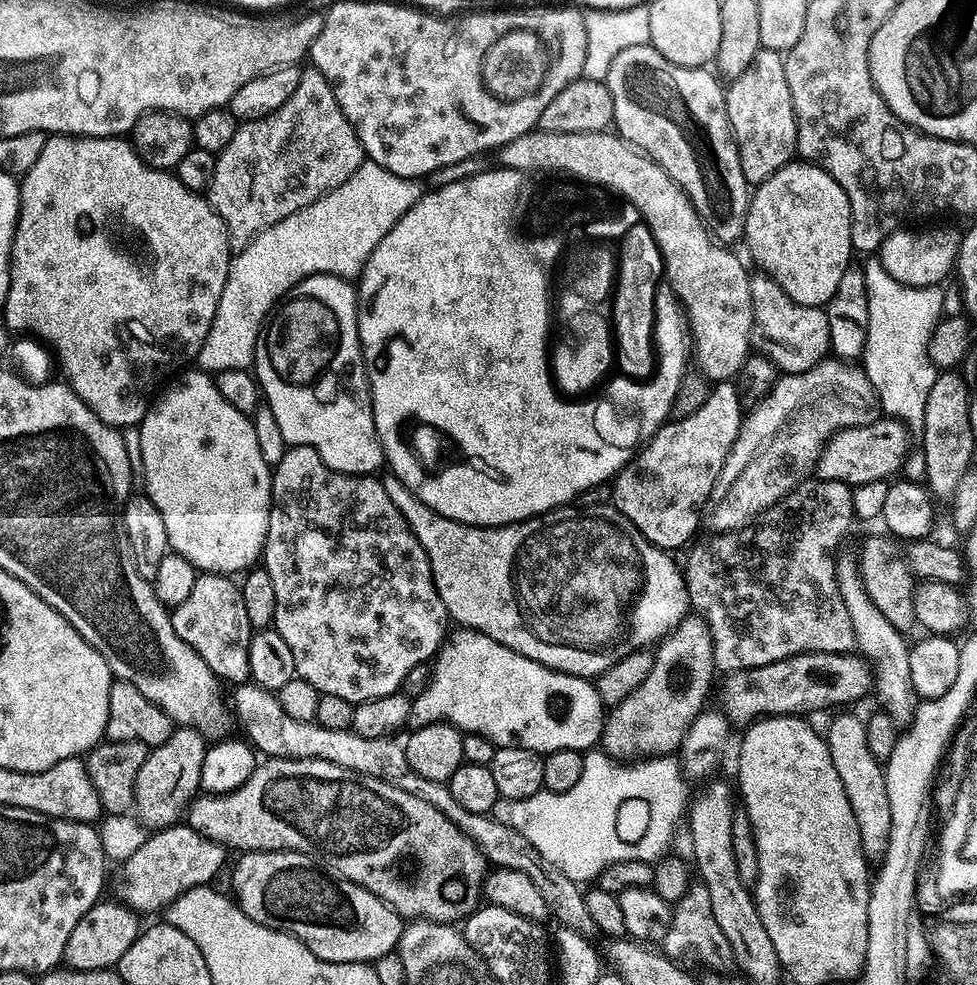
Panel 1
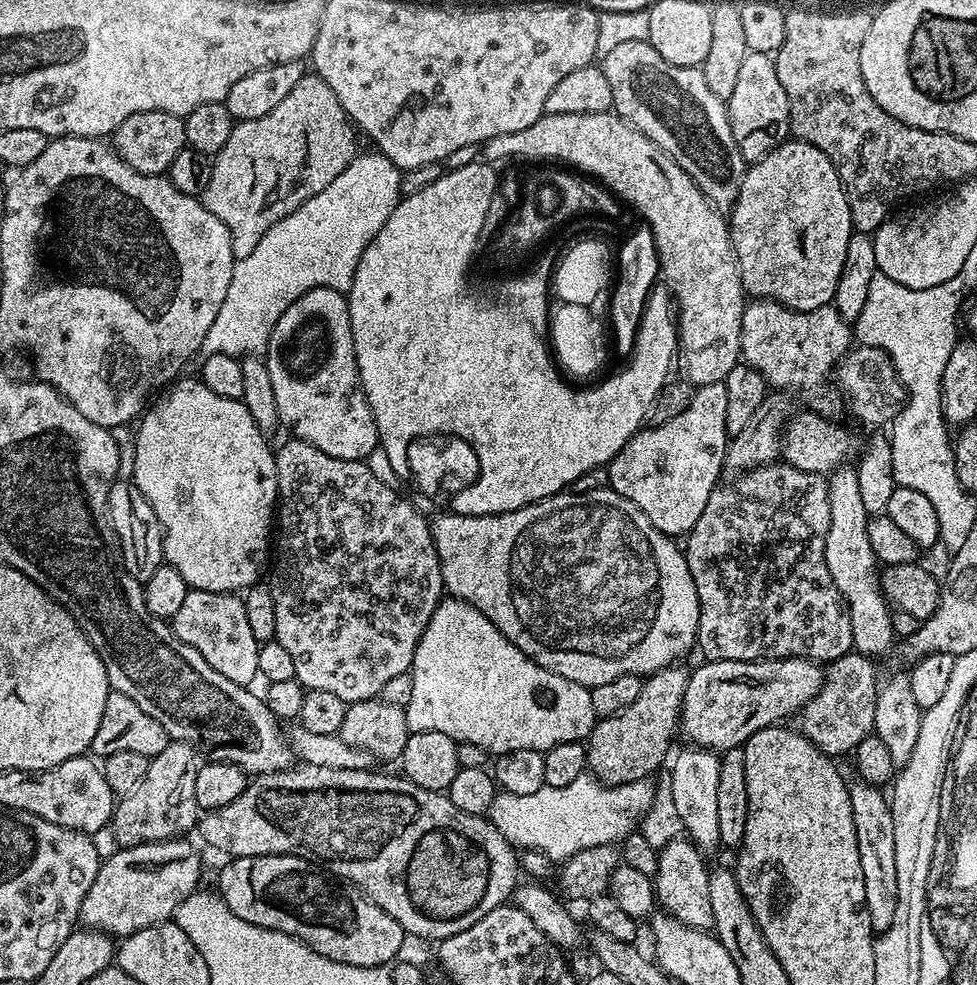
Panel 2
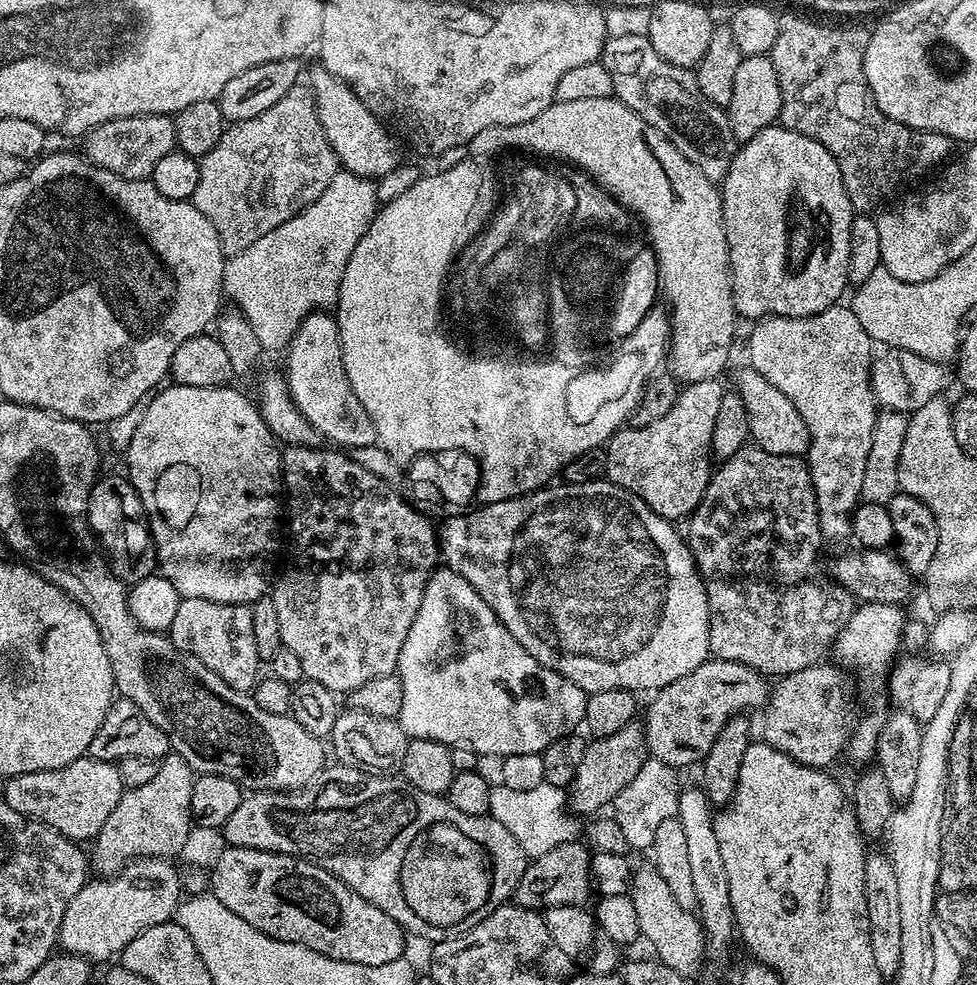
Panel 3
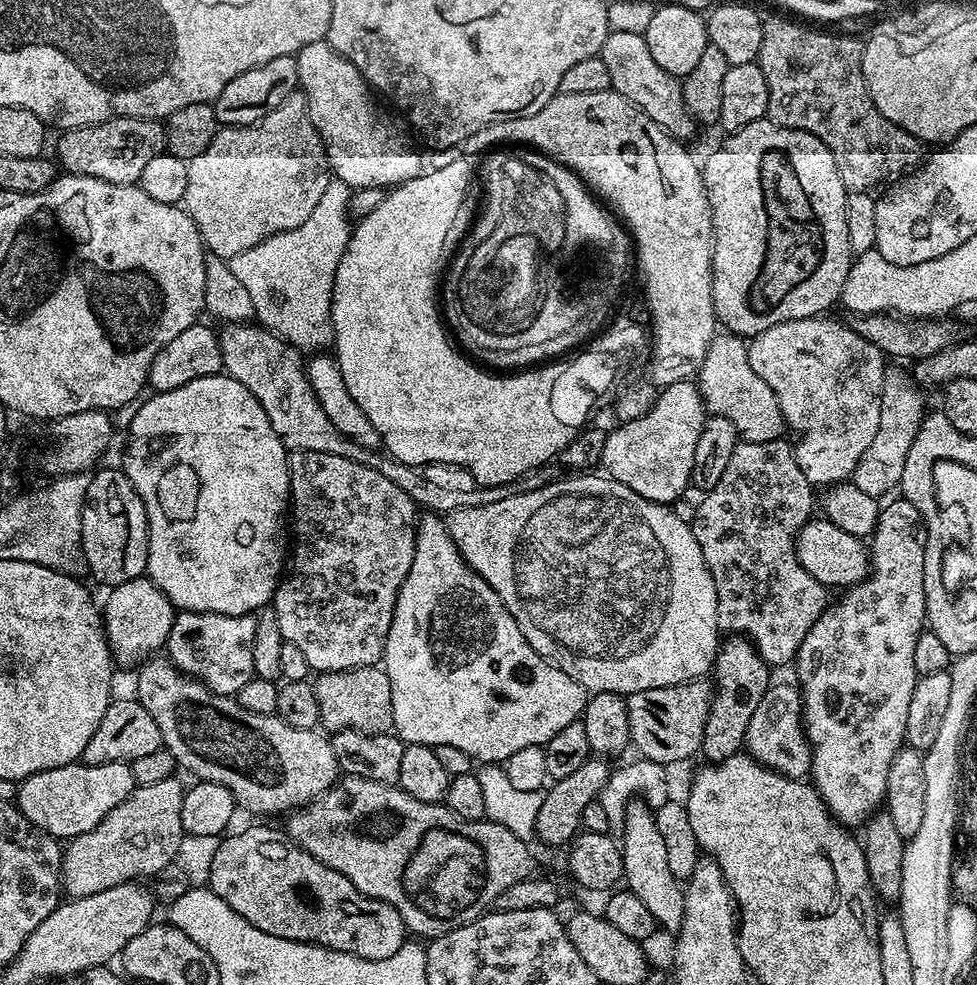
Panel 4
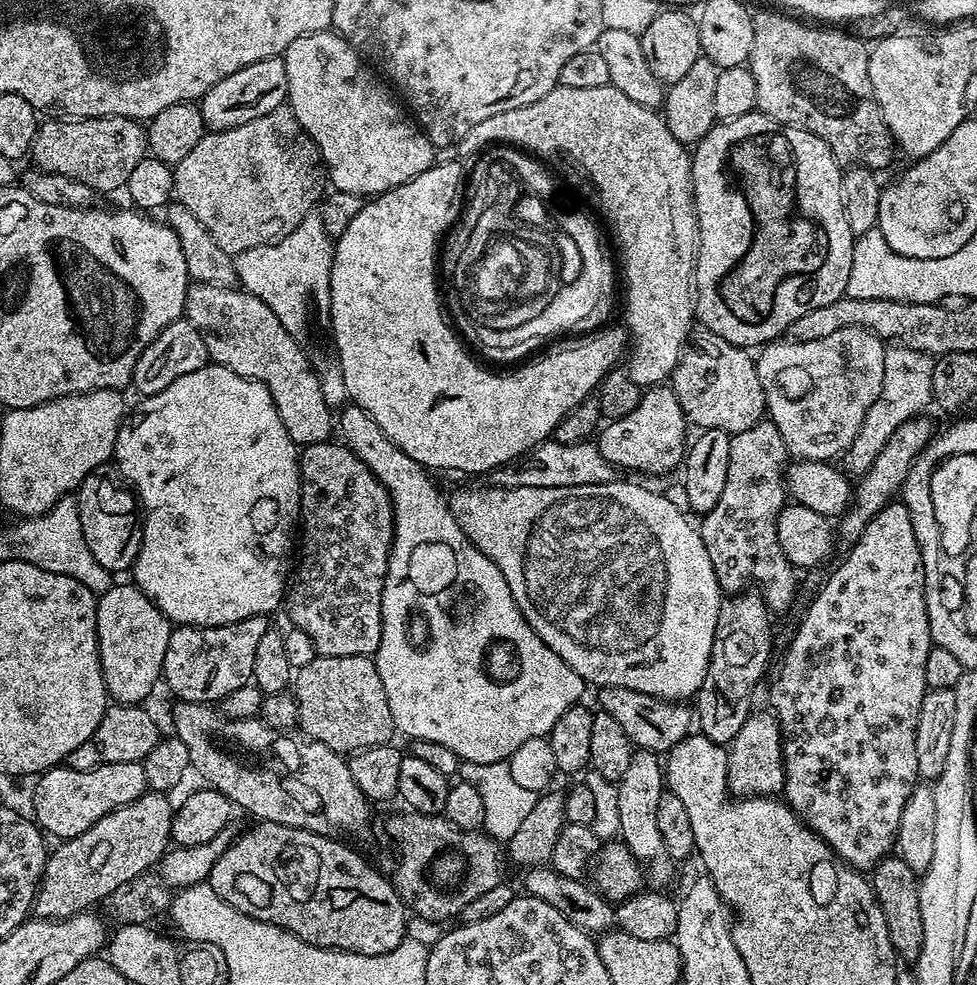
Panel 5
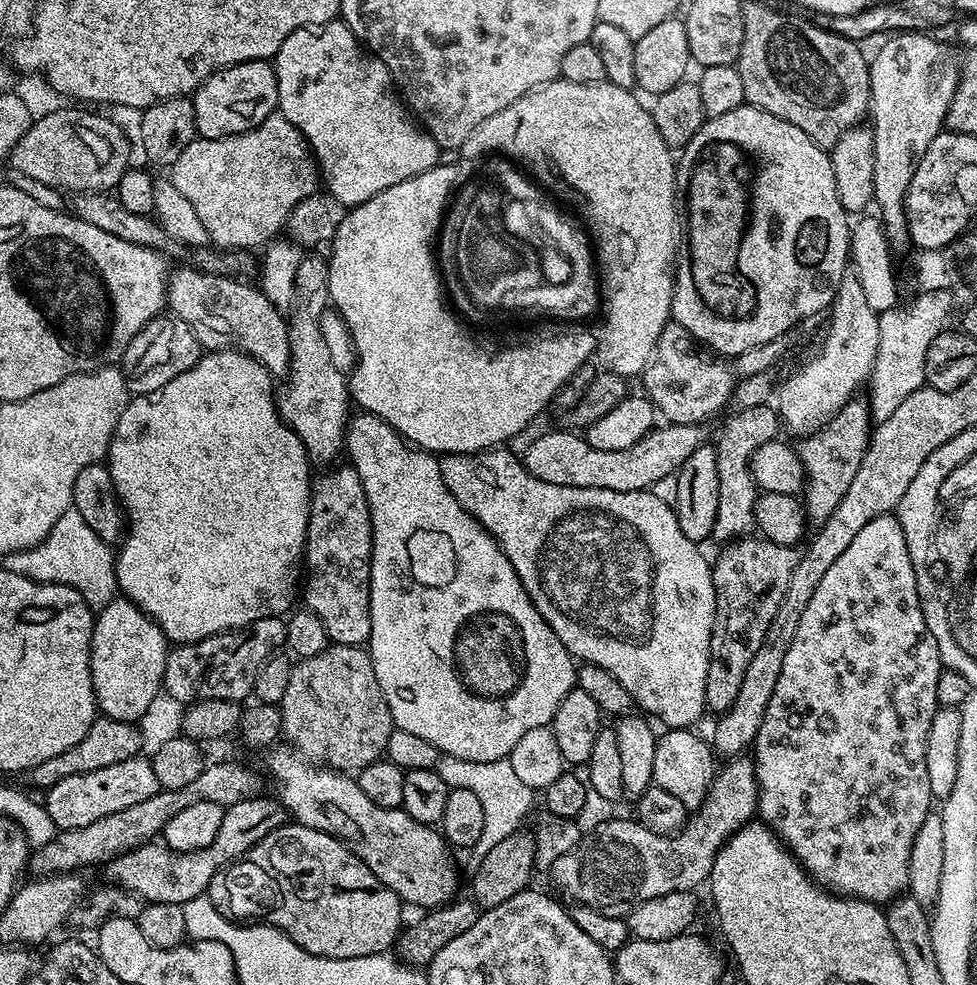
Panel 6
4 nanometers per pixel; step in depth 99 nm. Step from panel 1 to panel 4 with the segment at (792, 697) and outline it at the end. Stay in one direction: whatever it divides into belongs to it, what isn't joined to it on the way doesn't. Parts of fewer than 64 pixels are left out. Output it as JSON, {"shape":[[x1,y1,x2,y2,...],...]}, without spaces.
{"shape":[[711,679,688,680,685,684,662,686,654,690,638,690,627,696,628,717,630,718,630,744,637,748,639,755,646,760,653,760,665,766,680,764,692,755,697,755,702,746,702,738,706,730,706,720,712,709,714,684]]}

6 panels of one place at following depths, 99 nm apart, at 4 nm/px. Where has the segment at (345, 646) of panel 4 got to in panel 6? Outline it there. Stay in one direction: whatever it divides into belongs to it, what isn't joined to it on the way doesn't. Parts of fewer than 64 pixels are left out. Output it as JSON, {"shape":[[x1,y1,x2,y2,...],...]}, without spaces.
{"shape":[[329,467,312,482,308,515,308,543,303,563,308,581,302,584,302,600,326,626,332,644,367,645,370,622,370,566,372,565,372,519,366,494,355,468]]}

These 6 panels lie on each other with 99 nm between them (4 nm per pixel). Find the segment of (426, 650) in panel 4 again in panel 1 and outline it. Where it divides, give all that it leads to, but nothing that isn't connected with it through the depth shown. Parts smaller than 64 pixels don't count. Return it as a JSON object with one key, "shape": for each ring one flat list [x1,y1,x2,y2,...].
{"shape":[[460,628,454,632,440,645,430,668,428,684,421,696,412,700,412,728,443,722,452,724,463,733,482,734,482,738,486,738,497,748,520,746,541,754,558,750,584,752,597,747,604,729,606,709,598,698,598,690,591,679,555,672,552,668,542,666,502,646,502,642,494,642,494,638,481,632,473,632,470,628]]}

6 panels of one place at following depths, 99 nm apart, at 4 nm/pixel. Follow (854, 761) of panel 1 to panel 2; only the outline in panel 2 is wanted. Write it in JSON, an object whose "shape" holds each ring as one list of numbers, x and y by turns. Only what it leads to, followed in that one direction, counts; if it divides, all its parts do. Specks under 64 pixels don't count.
{"shape":[[857,779,849,785,851,813,854,814,854,828,858,841,858,856,861,859,862,882,865,883,866,910,870,913,870,922,875,933,884,932,894,920,898,898,898,870,895,869,895,835,891,803,887,795,877,785]]}

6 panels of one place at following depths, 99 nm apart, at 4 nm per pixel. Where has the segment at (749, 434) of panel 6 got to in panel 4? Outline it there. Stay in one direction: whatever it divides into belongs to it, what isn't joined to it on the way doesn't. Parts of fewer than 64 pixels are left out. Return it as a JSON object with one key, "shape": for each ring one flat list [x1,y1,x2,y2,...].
{"shape":[[781,438,770,442,740,442,737,443,734,454,730,454,730,462,726,462,726,470,722,473,722,478,718,478,718,486,707,489,703,493,704,501,696,504,697,516,691,526,694,538,698,538,698,546,702,546,702,558,706,558,706,566,710,570,710,578,714,578,714,586,718,594,718,626,721,633,739,634,748,637,752,645,758,650,758,654,769,666,776,664,791,665,796,658,796,651,802,646,806,634,810,634,810,628,814,622,830,607,829,589,823,584,819,584,798,562,796,553,796,536,802,530,802,526,813,519,812,512,812,492,814,485,802,474,802,466,798,466,796,453,791,443,787,444,787,439]]}

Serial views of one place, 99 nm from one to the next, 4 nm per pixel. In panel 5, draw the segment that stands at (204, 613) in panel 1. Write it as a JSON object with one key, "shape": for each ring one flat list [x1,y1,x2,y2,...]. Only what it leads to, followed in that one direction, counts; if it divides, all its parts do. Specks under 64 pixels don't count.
{"shape":[[251,616,242,618,242,622,213,628,173,627,170,642,166,642,163,683,168,683,177,701,215,705,226,698,226,694,234,694,234,690,250,683,254,670,254,653,269,626,268,616]]}

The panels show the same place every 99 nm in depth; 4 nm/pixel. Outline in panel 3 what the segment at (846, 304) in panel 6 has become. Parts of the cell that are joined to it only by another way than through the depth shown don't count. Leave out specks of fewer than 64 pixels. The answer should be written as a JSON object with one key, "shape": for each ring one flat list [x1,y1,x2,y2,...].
{"shape":[[837,302,832,304,826,310,822,310,813,316,766,316,763,320,757,320,751,325,752,333,748,336,748,360,747,363,758,374,762,374,762,378,766,378,766,382,770,382,770,386,778,386,778,390,782,390,782,394,786,394,786,398,790,398,790,402,794,402,798,414,802,414,802,422,806,422,806,426,810,430,810,446,806,453,806,463,808,465,808,473,812,479,812,485,816,491,816,501,818,502,818,522,820,523,820,534,825,541,828,540,844,540,847,536,853,535,852,531,852,514,856,511,857,504,861,503,862,478,865,477,866,458,869,457,871,442,874,441,874,432,876,418,878,415,878,405,876,395,872,389,872,361,874,359,874,341,866,334,866,330,862,330,862,322,858,322,858,318,852,313,851,307,845,306,843,303]]}

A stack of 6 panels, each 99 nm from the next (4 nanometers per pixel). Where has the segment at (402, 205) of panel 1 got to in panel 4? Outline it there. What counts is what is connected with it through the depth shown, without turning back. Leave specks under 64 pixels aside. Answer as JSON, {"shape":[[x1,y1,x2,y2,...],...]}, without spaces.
{"shape":[[329,179,322,198,318,198,318,206,314,206,302,226,274,234,228,261,230,270,234,270,238,282,242,282,254,302,258,324,304,354,316,354,331,349,334,344,334,274,352,237,353,225,348,212,352,194,353,189,346,182]]}

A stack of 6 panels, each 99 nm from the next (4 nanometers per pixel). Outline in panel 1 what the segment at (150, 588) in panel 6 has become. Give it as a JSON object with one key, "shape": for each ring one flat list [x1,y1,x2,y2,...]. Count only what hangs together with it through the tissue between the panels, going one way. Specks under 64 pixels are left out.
{"shape":[[184,370,179,373,180,376,164,393,160,396,160,401,153,403,149,407,148,413,140,421,138,427,140,430,140,449,142,458,140,459,139,471,144,471,143,491,154,502,158,514,162,514,162,523,166,526,168,535,168,547,171,551,178,553,186,562,190,562,201,573,219,572,221,574,244,574,249,571,261,559,268,533,268,523,270,522,270,506,272,505,272,468,262,458,262,449,258,447,258,434,254,434,249,413,234,410,230,402,218,394,218,386,215,379,209,373,199,370]]}

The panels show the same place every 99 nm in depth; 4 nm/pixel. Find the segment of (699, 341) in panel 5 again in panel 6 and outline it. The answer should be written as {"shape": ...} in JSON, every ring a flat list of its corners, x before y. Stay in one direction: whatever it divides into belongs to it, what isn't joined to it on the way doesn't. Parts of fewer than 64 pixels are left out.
{"shape":[[675,322,668,323,662,330,652,360,642,373,643,380,643,391,657,413,669,424,703,425,711,416,729,407,733,399,734,373,731,367,701,347,681,324]]}

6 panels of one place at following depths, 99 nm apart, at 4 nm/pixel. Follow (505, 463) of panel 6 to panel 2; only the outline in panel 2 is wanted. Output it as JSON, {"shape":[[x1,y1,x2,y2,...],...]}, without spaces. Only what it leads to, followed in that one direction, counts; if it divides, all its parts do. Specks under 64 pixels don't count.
{"shape":[[606,487,589,492,565,490,556,496,542,498,530,506,522,506,506,514,463,516,449,511,447,515,431,521,432,537,438,550,447,595,457,600,465,600,470,606,482,610,482,614,486,614,486,618,490,618,490,622,498,626,500,633,510,638,510,642,514,642,514,646,518,646,518,650,522,650,522,654,526,654,538,666,562,678,570,678,570,682,578,682,583,688,590,690,594,686,614,682,614,678,623,676,647,678,663,668,683,661,683,656,691,648,693,651,698,634,700,607,698,590,694,590,694,578,690,578,684,553,673,537,662,535,652,525,650,518,646,518,646,514,642,514,642,510,638,510,638,506,630,502,630,498,622,498,622,494,618,494,614,489]]}

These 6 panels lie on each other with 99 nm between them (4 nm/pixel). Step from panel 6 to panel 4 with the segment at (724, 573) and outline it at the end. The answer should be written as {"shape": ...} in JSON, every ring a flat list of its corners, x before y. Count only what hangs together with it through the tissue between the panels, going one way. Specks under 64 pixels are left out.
{"shape":[[732,634,719,645,714,665,712,709,706,720,706,730,700,747,705,761,725,760,745,747,744,739,750,718,770,685,768,672,770,666,761,658,748,637]]}

